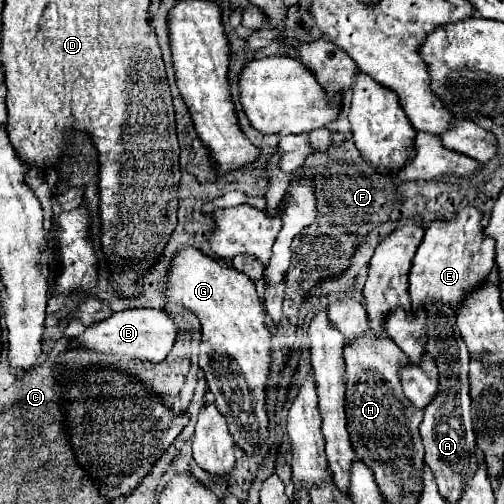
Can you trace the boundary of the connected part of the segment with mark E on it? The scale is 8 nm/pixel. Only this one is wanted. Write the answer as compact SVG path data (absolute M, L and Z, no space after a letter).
M462 202L450 220L434 220L416 250L410 270L412 308L424 306L428 298L440 298L444 304L456 306L462 294L476 288L494 266L494 240L482 228L482 210L470 202Z

